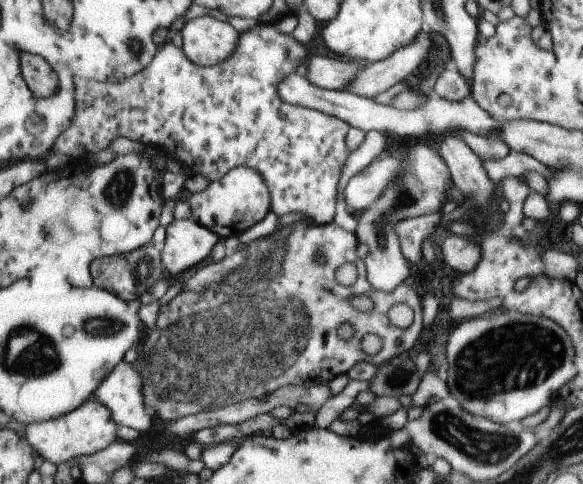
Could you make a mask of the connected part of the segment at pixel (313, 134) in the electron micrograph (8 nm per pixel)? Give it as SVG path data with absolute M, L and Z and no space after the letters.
M284 103L280 115L272 121L263 139L260 140L257 154L248 165L264 174L272 192L274 212L280 215L305 213L303 218L315 221L318 225L330 225L336 221L339 185L351 156L348 153L350 127L350 123L339 117L303 105Z

